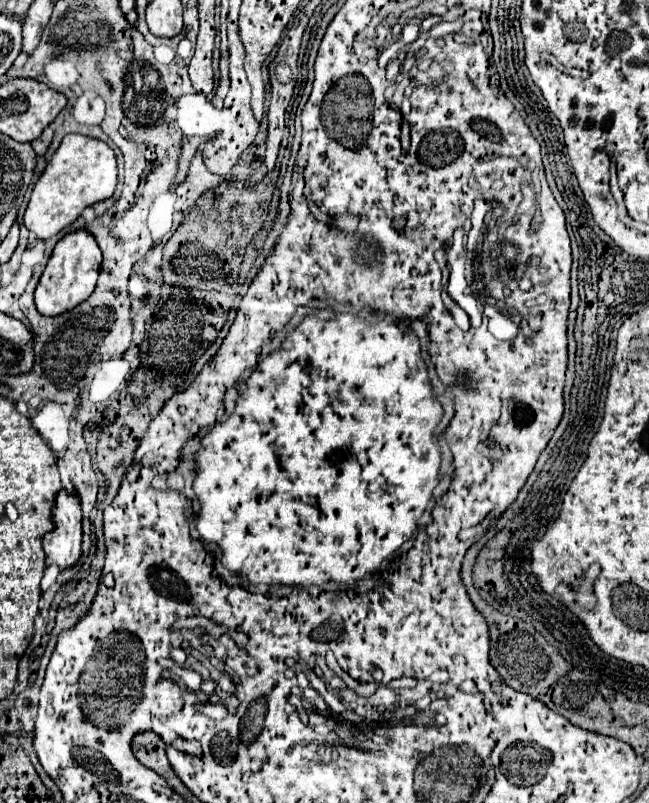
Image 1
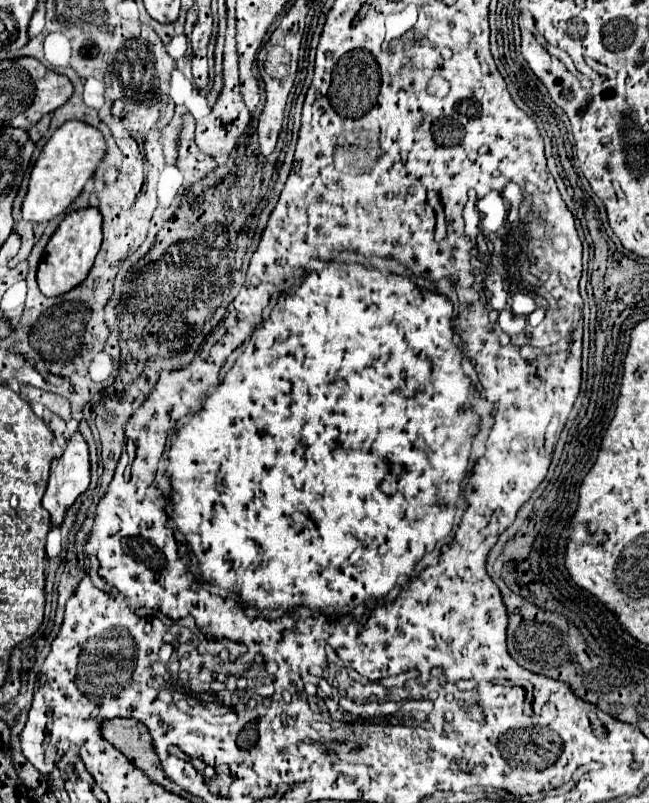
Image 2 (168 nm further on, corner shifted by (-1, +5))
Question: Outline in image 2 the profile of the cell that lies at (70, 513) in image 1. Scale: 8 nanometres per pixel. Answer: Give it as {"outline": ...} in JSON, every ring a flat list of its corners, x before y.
{"outline":[[81,433,69,437,61,457,51,463,51,477,43,495,43,507,51,513,51,523,61,525,65,511,89,487,89,449]]}

